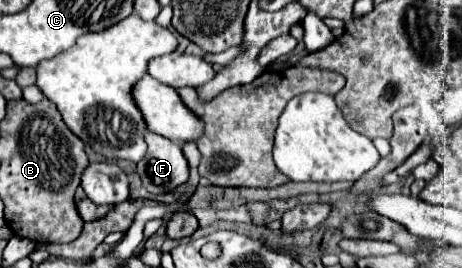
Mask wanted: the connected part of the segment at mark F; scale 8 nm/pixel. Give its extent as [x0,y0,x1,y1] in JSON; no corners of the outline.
[137,132,189,194]

